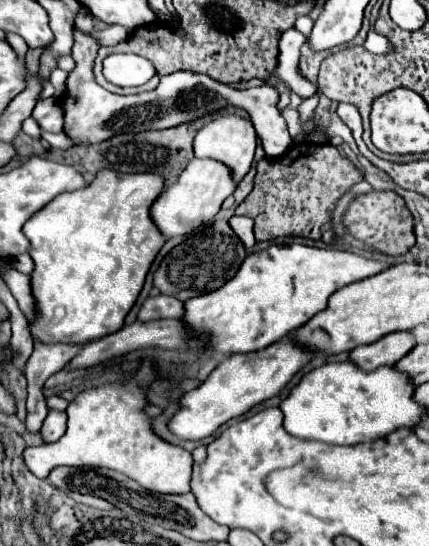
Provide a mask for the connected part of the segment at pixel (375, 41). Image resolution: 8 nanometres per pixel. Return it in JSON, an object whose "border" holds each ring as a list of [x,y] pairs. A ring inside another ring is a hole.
{"border":[[[369,29],[367,41],[365,41],[365,49],[367,51],[371,51],[371,53],[387,53],[387,51],[391,51],[389,45],[391,43],[383,35],[379,35],[375,29]]]}

